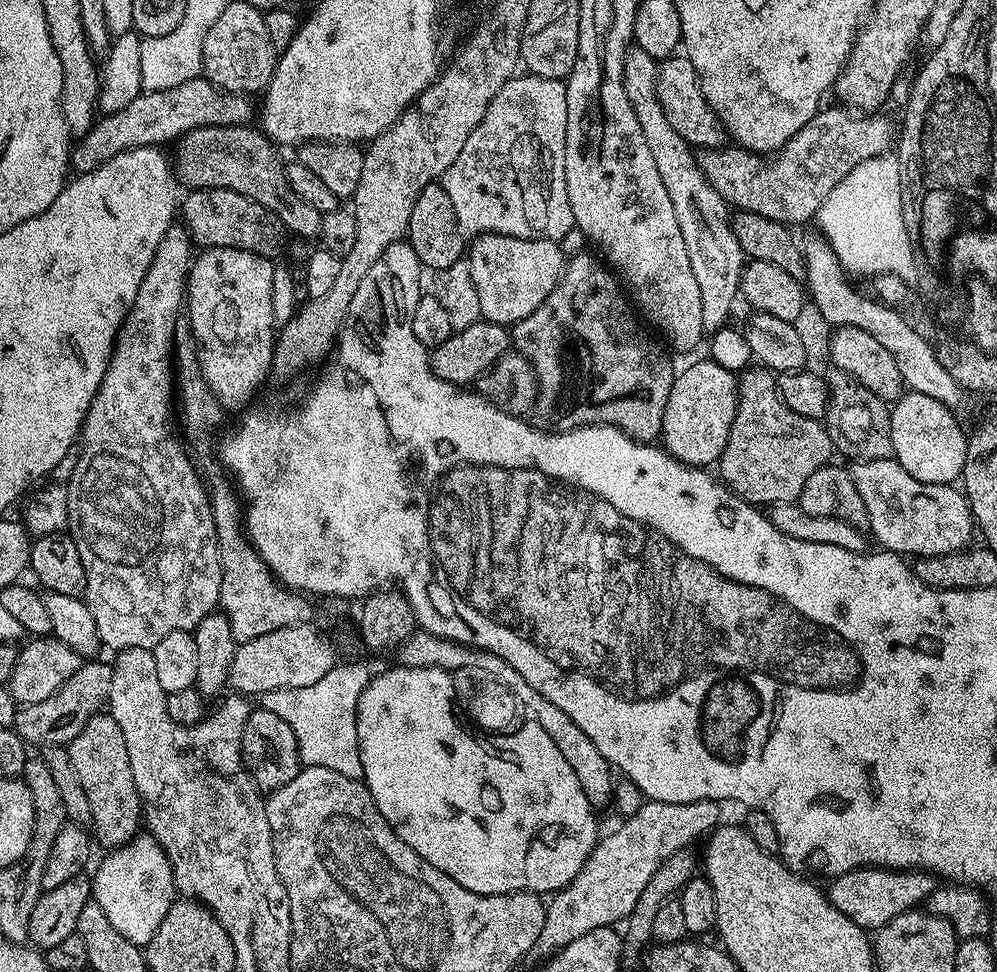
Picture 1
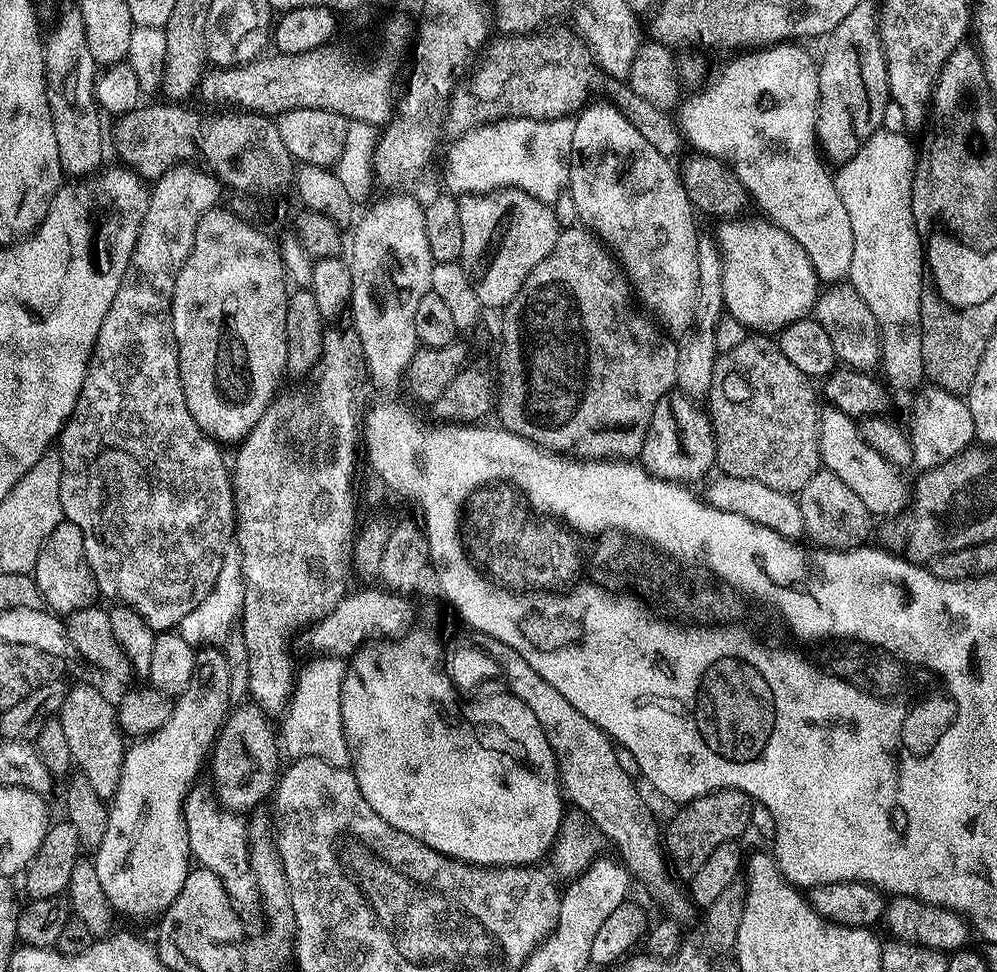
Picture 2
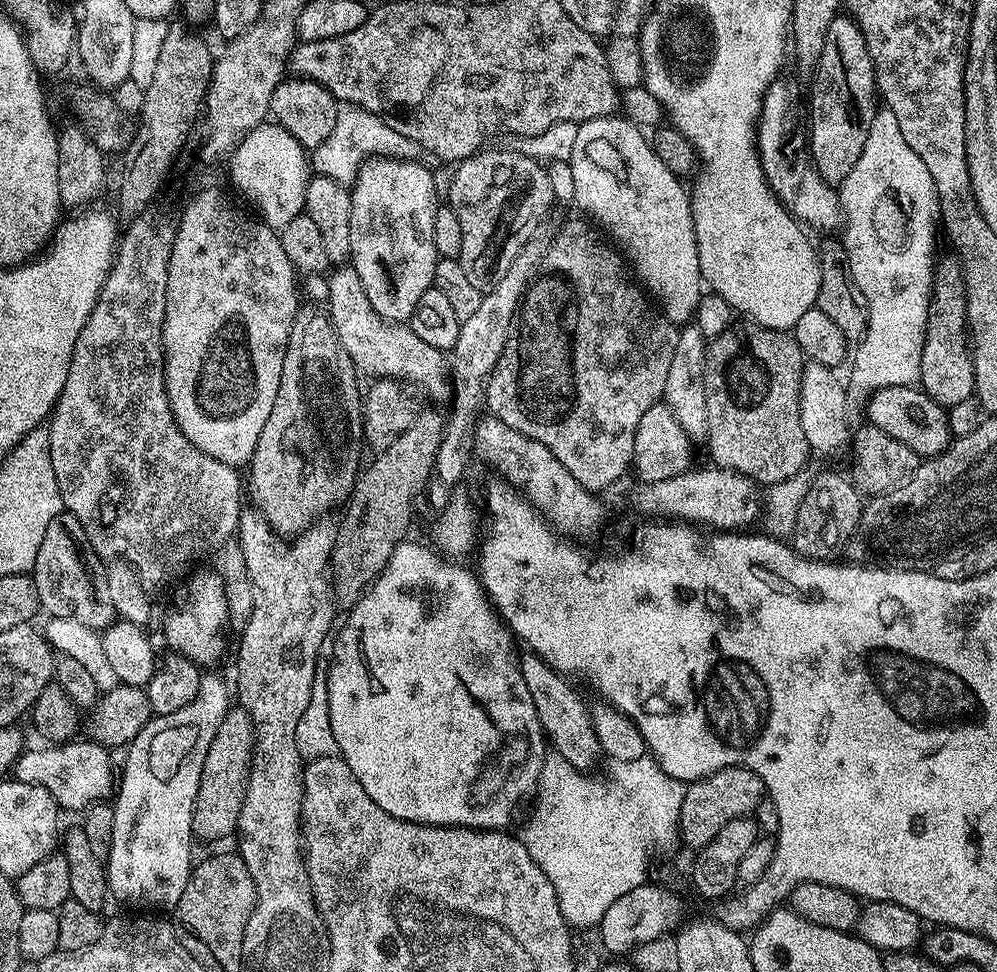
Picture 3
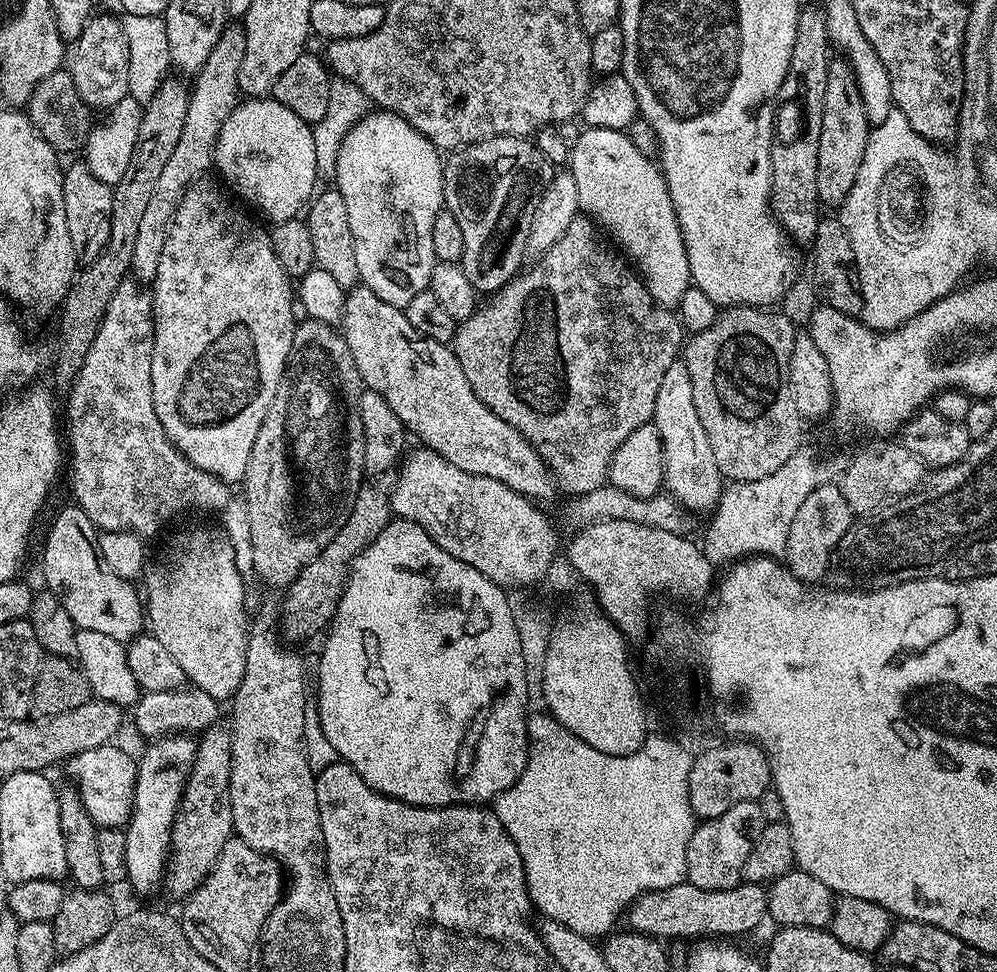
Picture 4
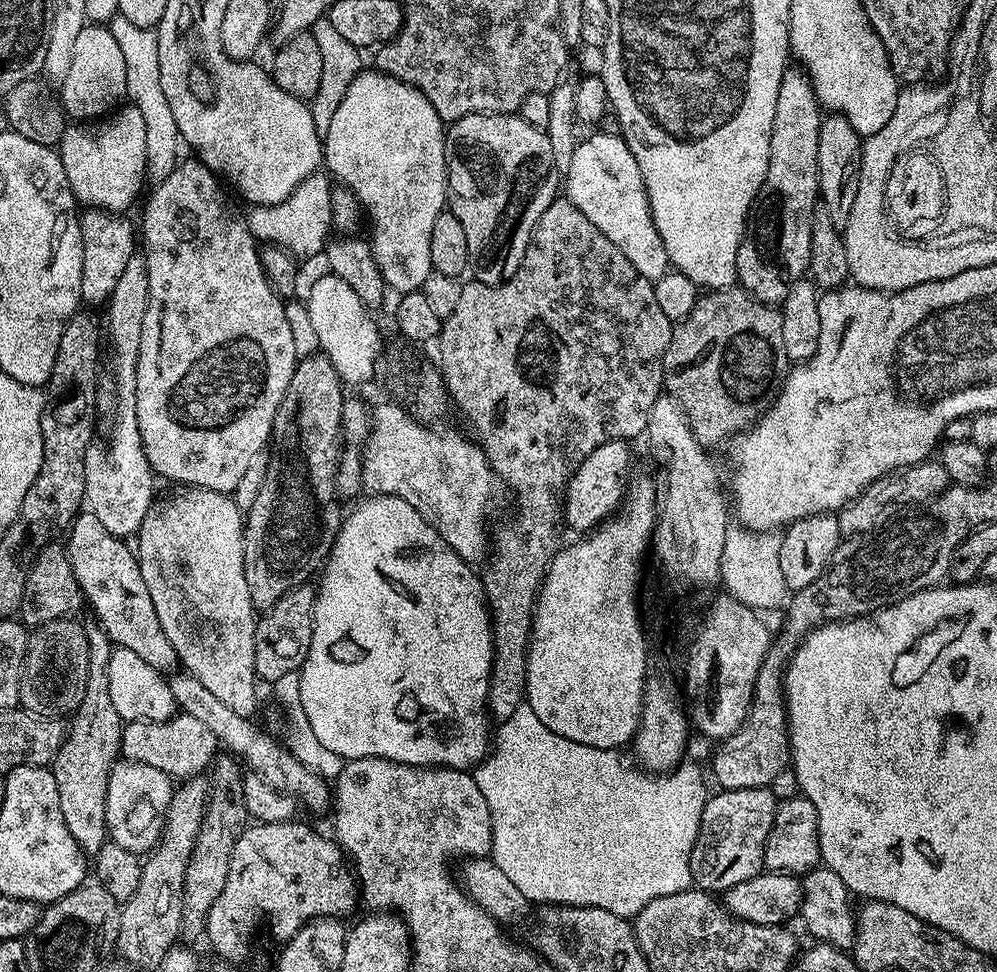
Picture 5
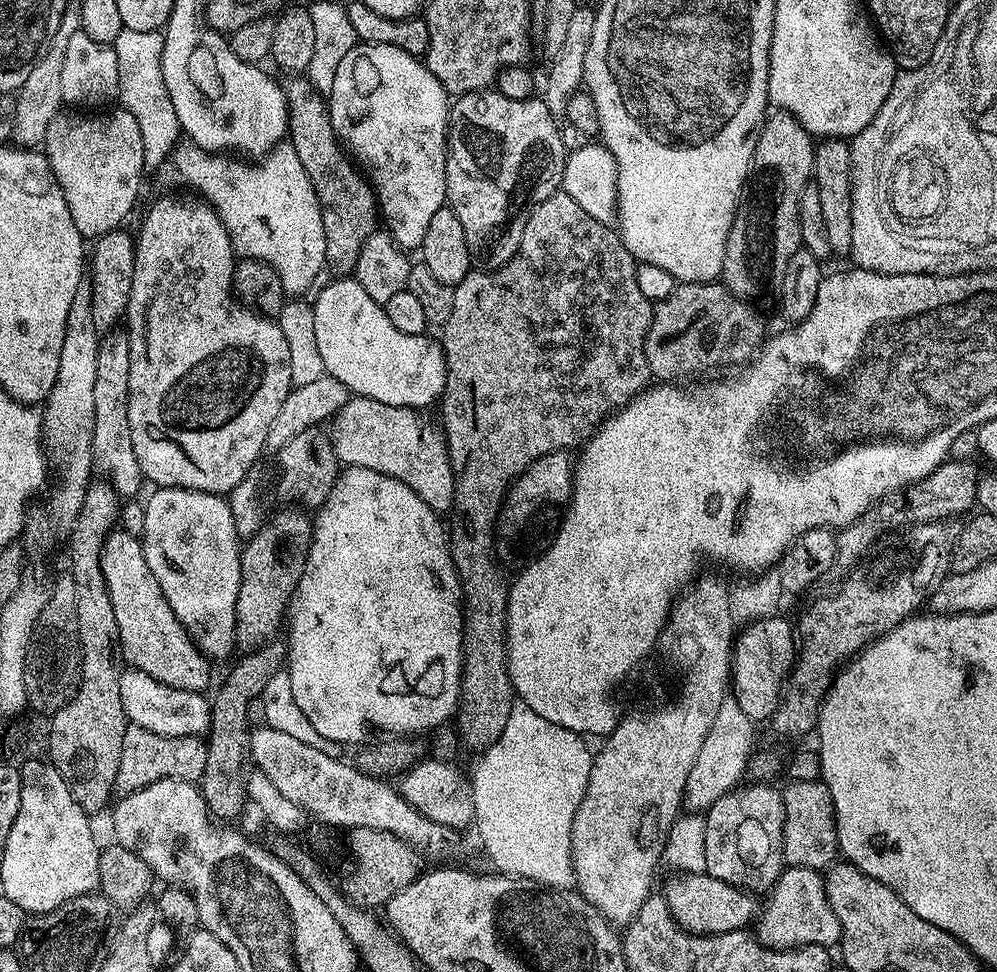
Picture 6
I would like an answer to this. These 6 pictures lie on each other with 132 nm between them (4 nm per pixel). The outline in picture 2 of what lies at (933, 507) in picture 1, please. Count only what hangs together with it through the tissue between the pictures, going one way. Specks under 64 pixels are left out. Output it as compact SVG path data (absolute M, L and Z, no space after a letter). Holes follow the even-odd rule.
M828 406L820 413L820 462L827 471L838 474L858 498L872 512L873 517L900 516L910 504L910 484L903 480L901 469L895 468L878 450L874 450L862 438L857 421Z

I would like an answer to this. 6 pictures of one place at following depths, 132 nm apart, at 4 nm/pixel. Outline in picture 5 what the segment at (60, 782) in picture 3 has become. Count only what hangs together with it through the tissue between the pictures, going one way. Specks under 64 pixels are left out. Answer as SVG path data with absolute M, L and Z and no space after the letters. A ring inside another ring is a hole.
M121 759L113 764L110 770L110 782L106 790L106 822L108 823L108 834L111 843L137 854L151 852L159 844L162 831L161 817L159 815L156 817L156 812L152 808L167 809L169 802L172 801L173 791L173 777L167 776L162 770L154 770L154 766L146 766L126 759Z

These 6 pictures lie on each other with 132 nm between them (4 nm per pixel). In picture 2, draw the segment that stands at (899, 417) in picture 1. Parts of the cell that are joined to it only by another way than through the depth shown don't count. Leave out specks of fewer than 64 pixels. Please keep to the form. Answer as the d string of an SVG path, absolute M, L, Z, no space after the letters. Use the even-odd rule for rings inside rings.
M935 386L921 387L913 396L916 397L912 400L912 417L906 423L906 431L912 447L912 464L918 466L917 469L937 468L955 459L976 440L967 399Z

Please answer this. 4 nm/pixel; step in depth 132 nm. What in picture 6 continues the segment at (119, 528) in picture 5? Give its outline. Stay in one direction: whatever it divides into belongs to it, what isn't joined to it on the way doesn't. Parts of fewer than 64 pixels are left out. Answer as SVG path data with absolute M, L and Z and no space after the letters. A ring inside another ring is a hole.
M112 330L101 339L98 346L98 371L94 377L94 434L92 459L95 467L105 472L107 483L117 497L132 496L142 485L142 473L130 442L130 342L127 331Z

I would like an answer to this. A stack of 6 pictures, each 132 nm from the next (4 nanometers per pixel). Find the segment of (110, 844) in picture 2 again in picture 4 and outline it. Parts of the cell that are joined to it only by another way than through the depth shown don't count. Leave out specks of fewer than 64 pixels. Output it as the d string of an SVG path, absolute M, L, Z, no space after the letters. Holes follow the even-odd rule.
M188 734L153 739L136 765L136 786L132 793L132 816L124 828L126 838L126 880L136 892L161 887L172 843L172 824L196 756L197 741Z

